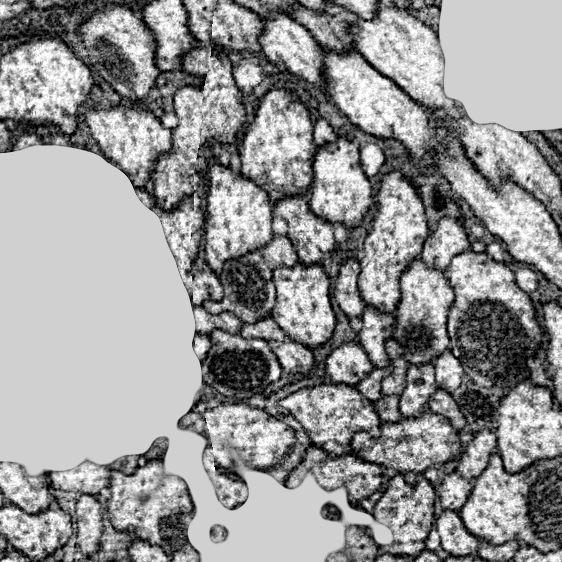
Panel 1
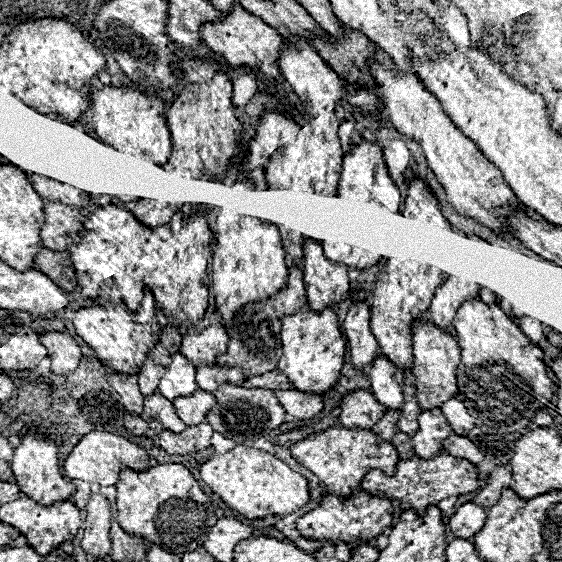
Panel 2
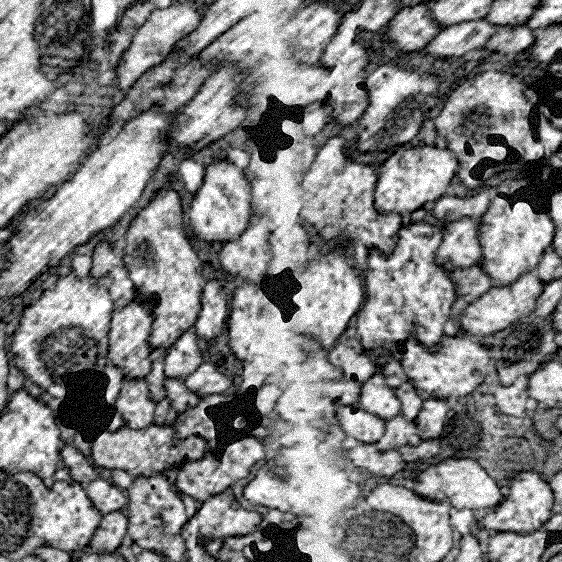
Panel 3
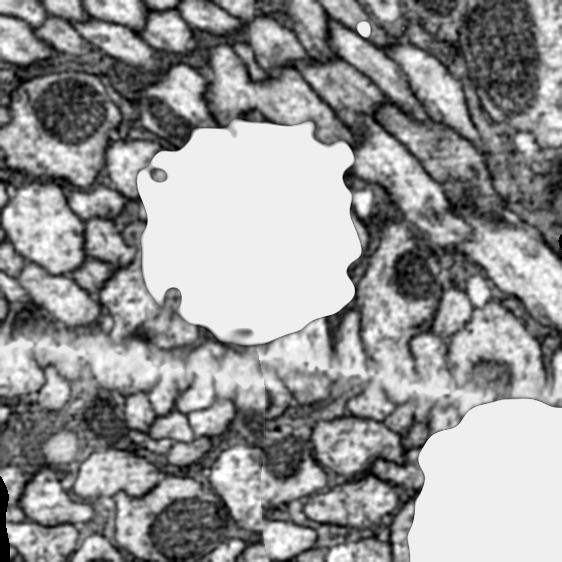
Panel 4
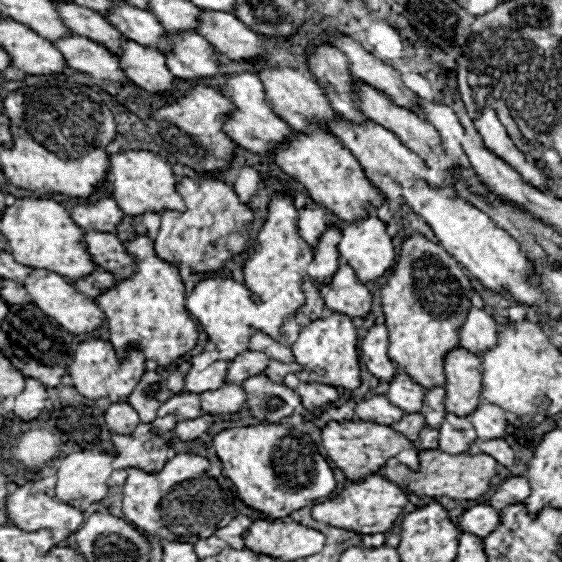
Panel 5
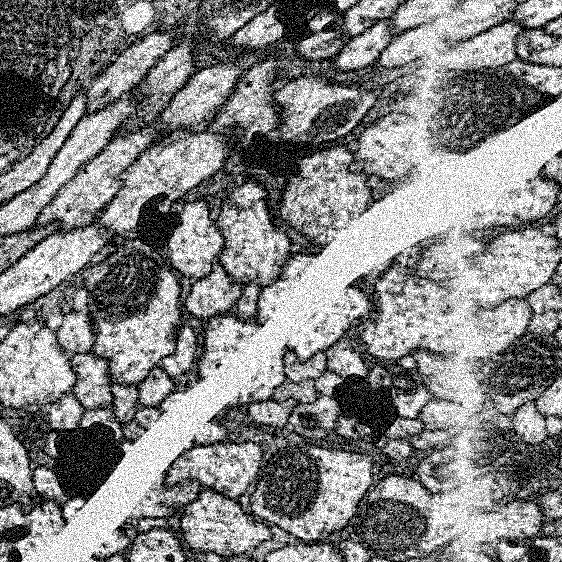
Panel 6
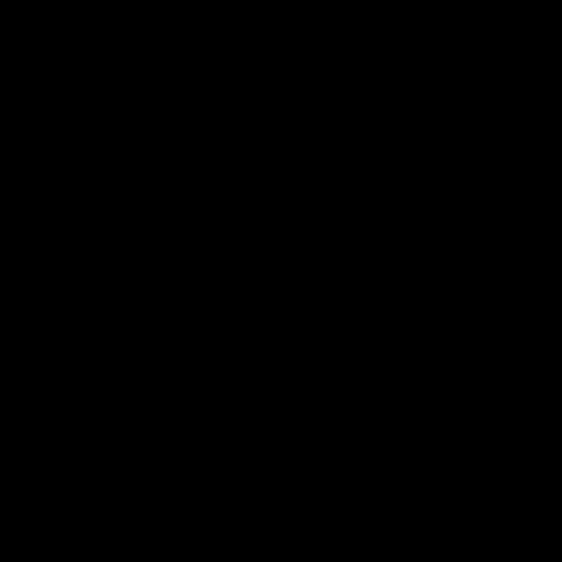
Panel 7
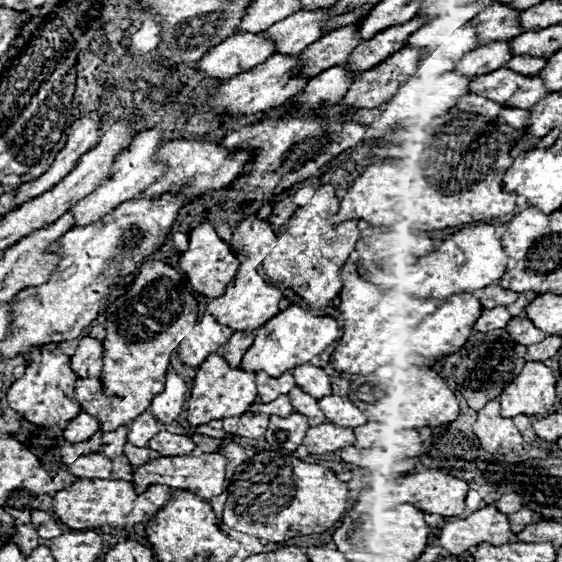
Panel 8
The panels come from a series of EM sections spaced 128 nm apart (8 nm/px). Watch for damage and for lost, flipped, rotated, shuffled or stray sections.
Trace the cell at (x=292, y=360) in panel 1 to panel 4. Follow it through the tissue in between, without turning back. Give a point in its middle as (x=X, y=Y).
(x=308, y=390)

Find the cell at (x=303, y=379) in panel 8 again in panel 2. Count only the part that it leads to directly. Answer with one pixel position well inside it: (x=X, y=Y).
(x=203, y=349)

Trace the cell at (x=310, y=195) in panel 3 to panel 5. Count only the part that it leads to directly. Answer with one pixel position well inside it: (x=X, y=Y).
(x=205, y=238)

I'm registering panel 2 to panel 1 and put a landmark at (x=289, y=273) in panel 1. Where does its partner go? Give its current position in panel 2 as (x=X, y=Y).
(x=297, y=304)

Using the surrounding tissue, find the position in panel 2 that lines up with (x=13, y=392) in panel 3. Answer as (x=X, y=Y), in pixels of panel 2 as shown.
(x=560, y=434)

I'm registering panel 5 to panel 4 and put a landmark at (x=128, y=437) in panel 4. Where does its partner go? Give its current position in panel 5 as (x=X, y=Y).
(x=105, y=437)

